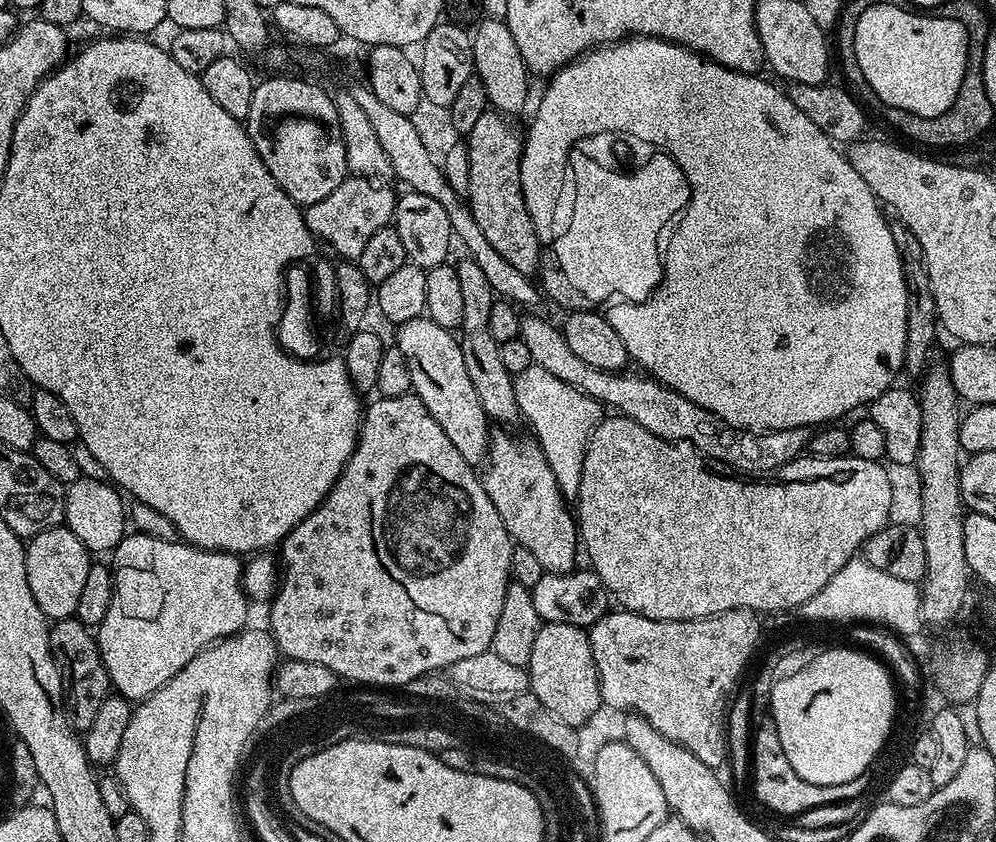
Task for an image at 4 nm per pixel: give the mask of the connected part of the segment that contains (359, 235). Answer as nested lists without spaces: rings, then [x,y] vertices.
[[[352,174],[343,180],[333,192],[326,194],[326,198],[322,198],[322,202],[307,205],[303,209],[302,215],[313,236],[319,238],[323,243],[325,240],[337,252],[337,257],[356,262],[359,261],[366,242],[370,242],[373,234],[378,234],[378,230],[387,228],[393,223],[397,199],[397,193],[392,193],[379,179]]]

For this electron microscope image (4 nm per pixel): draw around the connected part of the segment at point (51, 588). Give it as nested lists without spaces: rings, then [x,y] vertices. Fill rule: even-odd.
[[[68,527],[42,530],[42,534],[27,541],[24,557],[26,558],[26,582],[30,582],[30,594],[38,602],[38,610],[49,621],[71,620],[78,610],[78,601],[86,583],[86,574],[94,562],[88,548],[78,542],[78,538]]]

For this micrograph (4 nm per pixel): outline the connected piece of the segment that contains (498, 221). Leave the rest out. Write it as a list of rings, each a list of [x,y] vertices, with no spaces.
[[[489,110],[474,122],[474,130],[466,133],[470,162],[470,186],[466,203],[490,246],[522,274],[535,277],[540,271],[542,245],[534,230],[534,222],[526,210],[520,185],[520,159],[524,153],[524,136],[508,116]]]

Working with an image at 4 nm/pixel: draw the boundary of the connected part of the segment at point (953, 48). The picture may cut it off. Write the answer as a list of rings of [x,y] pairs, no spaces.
[[[878,2],[867,8],[854,26],[854,63],[864,75],[867,91],[872,91],[884,108],[908,110],[924,118],[934,118],[950,109],[958,94],[963,74],[966,73],[967,40],[968,35],[963,26],[950,18],[939,14],[925,14],[920,10],[911,13],[897,6]]]

